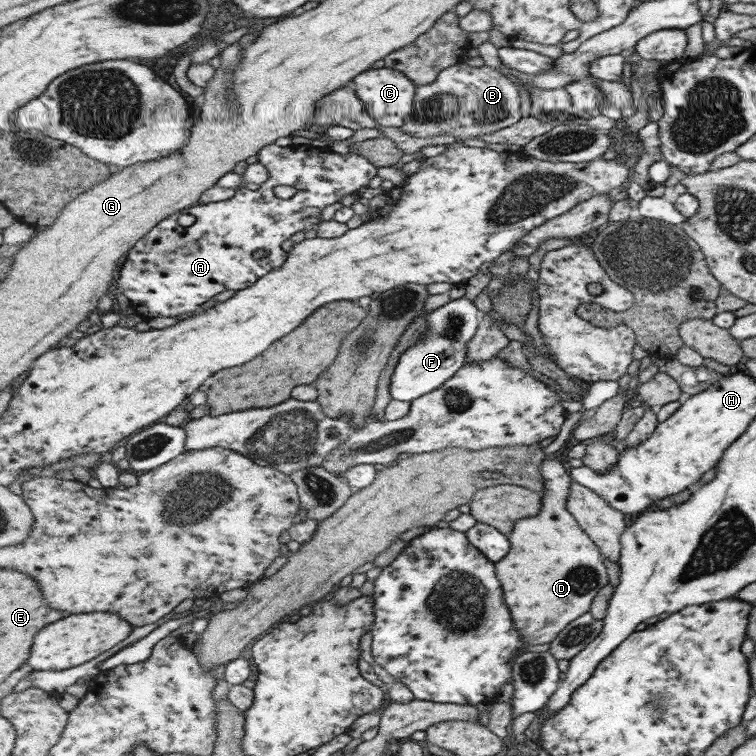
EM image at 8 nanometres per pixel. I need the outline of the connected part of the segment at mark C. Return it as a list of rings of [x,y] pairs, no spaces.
[[[369,69],[355,77],[352,85],[370,116],[398,114],[405,117],[413,112],[418,86],[401,70]]]

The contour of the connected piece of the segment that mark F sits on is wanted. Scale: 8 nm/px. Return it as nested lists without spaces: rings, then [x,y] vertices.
[[[459,298],[459,300],[449,301],[444,306],[431,311],[428,314],[428,330],[425,336],[401,355],[394,369],[389,386],[392,398],[412,403],[416,398],[439,389],[440,386],[443,386],[448,380],[451,380],[457,374],[457,371],[466,363],[469,341],[476,335],[482,317],[483,312],[469,298]]]

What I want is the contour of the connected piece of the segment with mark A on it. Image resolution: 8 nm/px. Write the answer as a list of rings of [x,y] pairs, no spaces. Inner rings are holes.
[[[274,143],[262,148],[257,155],[258,162],[264,164],[264,166],[269,170],[269,175],[271,178],[265,182],[265,184],[261,185],[258,190],[249,190],[249,188],[241,188],[241,190],[237,191],[236,196],[233,196],[230,200],[223,202],[213,202],[213,203],[201,203],[200,205],[193,206],[191,208],[183,209],[180,212],[172,214],[166,220],[163,220],[154,230],[151,230],[151,233],[148,233],[146,237],[142,239],[142,241],[138,241],[133,249],[127,253],[127,262],[124,262],[122,273],[119,277],[119,282],[117,282],[117,291],[121,292],[125,297],[127,297],[131,304],[132,309],[135,313],[141,315],[144,320],[148,320],[151,318],[159,318],[159,316],[181,316],[181,314],[195,314],[200,312],[201,304],[205,304],[205,302],[209,302],[213,296],[217,296],[217,294],[221,294],[221,292],[225,292],[225,290],[234,290],[240,291],[250,286],[253,286],[255,282],[257,282],[261,277],[265,277],[266,274],[273,272],[281,268],[286,264],[286,260],[289,255],[281,248],[281,244],[285,242],[285,240],[291,241],[291,236],[295,236],[297,232],[309,232],[309,230],[318,229],[321,225],[323,218],[323,210],[327,208],[327,206],[331,206],[331,204],[339,203],[340,200],[343,200],[345,196],[354,195],[361,188],[365,188],[369,186],[369,182],[377,176],[377,166],[374,163],[371,163],[369,159],[365,158],[365,155],[355,154],[353,151],[347,154],[341,154],[335,152],[333,150],[327,150],[326,148],[312,147],[307,145],[289,145],[286,147],[277,146]],[[277,186],[290,186],[297,189],[297,192],[287,200],[281,200],[281,198],[277,198],[275,196],[275,188]],[[180,214],[192,214],[196,221],[185,228],[185,226],[179,226],[179,215]],[[257,250],[268,250],[269,254],[263,259],[255,259],[253,258],[253,254],[257,252]]]

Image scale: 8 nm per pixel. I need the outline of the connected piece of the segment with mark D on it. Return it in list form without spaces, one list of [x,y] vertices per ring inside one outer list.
[[[548,457],[542,464],[541,471],[542,478],[546,481],[542,509],[537,516],[517,521],[515,530],[511,532],[511,554],[507,554],[507,558],[497,564],[499,580],[503,582],[507,602],[511,606],[511,612],[515,614],[515,624],[519,626],[521,638],[526,645],[551,644],[561,630],[590,612],[595,596],[598,596],[599,590],[605,588],[609,581],[602,550],[568,509],[568,496],[573,481],[570,472],[567,472],[561,460]]]

